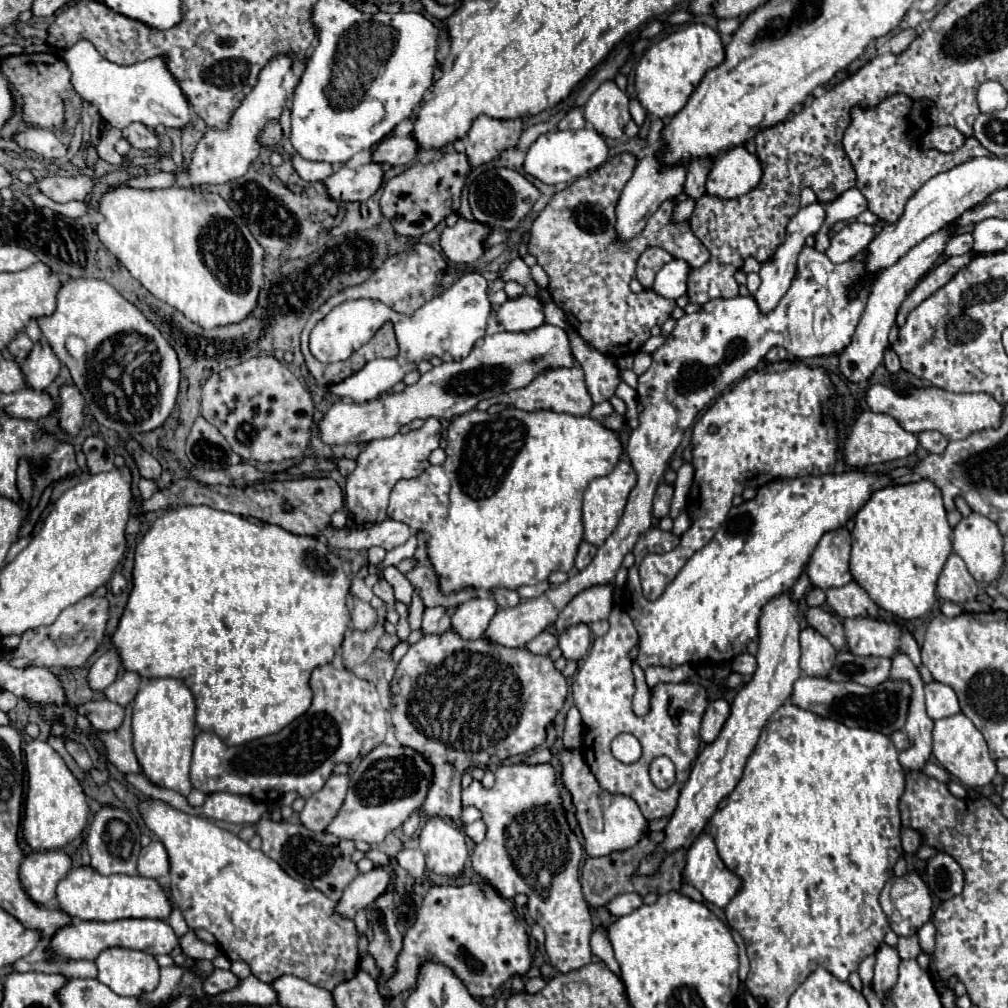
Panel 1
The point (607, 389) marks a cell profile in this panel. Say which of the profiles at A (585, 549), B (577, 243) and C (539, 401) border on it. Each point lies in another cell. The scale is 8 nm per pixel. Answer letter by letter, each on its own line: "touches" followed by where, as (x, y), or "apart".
A: apart
B: touches (591, 344)
C: touches (584, 380)

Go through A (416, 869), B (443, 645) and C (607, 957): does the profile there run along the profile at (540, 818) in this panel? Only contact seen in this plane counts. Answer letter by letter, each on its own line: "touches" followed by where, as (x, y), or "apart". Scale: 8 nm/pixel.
A: apart
B: touches (485, 832)
C: touches (589, 943)

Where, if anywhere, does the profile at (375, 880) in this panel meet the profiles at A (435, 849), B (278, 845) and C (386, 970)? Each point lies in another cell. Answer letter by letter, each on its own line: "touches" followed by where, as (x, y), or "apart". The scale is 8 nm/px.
A: apart
B: touches (347, 886)
C: touches (379, 896)

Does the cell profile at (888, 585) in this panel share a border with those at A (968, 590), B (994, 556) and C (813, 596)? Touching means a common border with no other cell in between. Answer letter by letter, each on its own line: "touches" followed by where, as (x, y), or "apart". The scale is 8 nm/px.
A: touches (939, 576)
B: touches (952, 541)
C: apart

